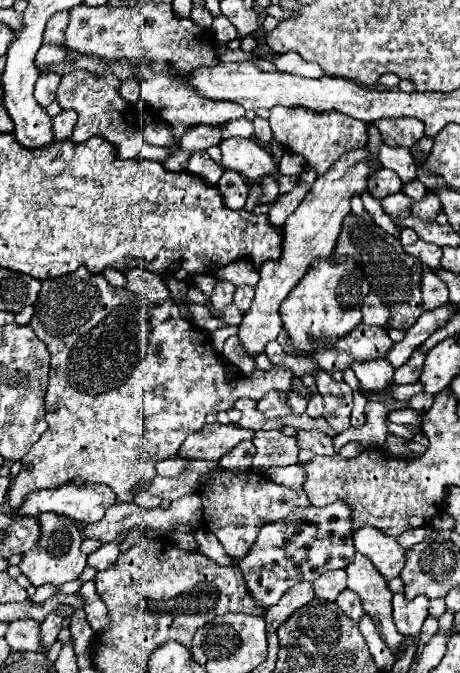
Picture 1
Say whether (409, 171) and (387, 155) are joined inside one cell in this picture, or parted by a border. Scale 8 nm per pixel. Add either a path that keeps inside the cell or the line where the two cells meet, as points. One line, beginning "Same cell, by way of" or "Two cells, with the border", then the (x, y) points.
Same cell, by way of (408, 172)

